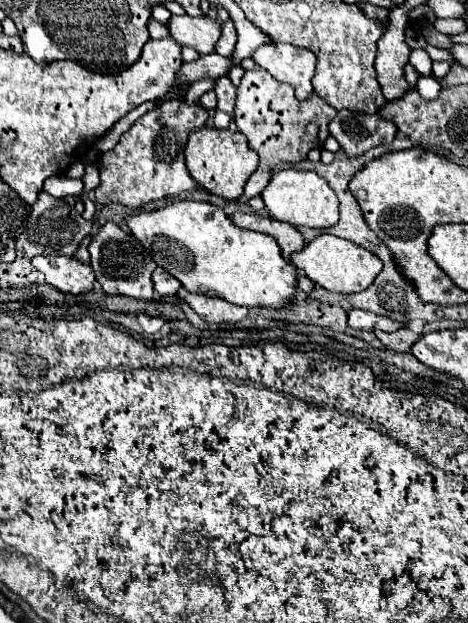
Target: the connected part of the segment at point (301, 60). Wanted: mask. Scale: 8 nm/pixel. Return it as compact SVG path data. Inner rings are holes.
M262 45L254 51L252 59L264 67L272 77L288 83L296 89L296 99L304 101L312 91L312 75L316 67L316 57L308 49L294 45Z

